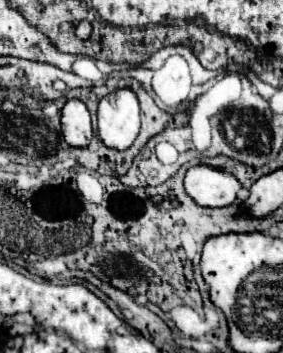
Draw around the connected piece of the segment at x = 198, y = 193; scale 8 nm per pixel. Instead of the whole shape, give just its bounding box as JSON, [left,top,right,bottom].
[184,165,242,207]

